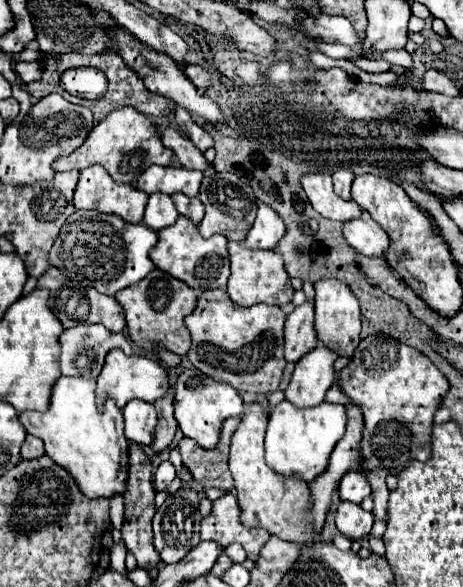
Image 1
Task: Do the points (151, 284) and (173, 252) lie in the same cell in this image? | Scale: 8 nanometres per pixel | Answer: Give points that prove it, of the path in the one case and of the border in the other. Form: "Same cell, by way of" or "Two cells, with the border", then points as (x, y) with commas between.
Two cells, with the border (155, 268), (168, 272), (168, 275), (183, 281), (188, 287), (193, 287), (199, 292)

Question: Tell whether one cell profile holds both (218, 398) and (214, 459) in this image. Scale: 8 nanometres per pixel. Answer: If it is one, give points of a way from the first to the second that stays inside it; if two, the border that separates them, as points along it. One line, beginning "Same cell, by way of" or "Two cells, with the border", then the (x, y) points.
Two cells, with the border (184, 436), (193, 439), (204, 449), (216, 448), (220, 442), (221, 430), (225, 420), (243, 414)

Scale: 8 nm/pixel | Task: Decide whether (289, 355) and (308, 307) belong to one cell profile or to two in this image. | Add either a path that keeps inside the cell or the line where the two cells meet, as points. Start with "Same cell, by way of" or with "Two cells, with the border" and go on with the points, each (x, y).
Same cell, by way of (288, 353), (293, 329)

